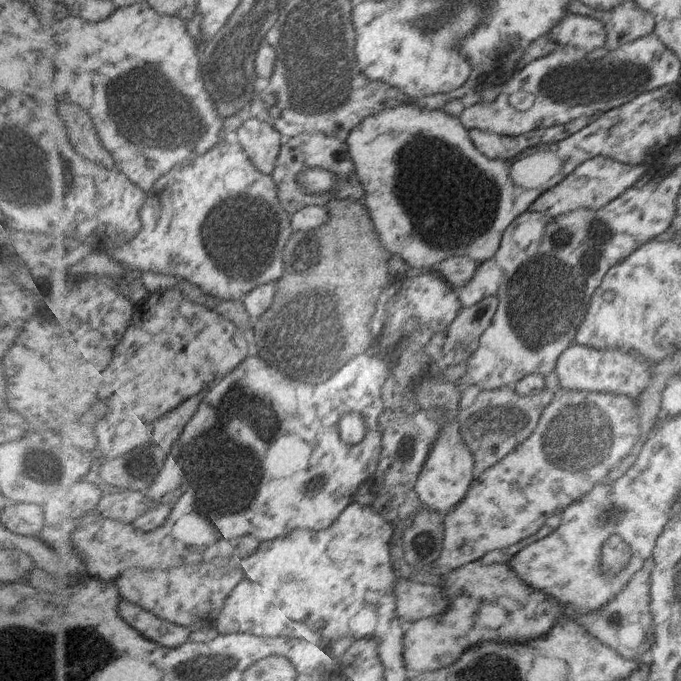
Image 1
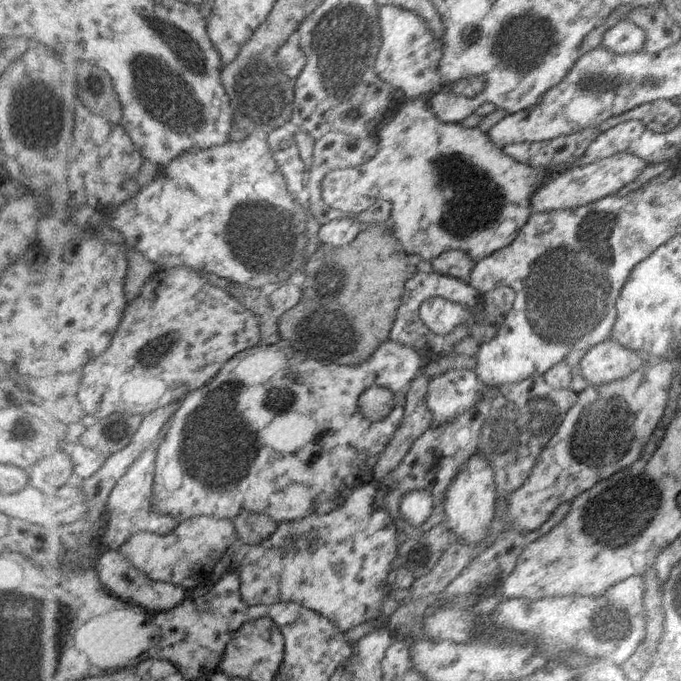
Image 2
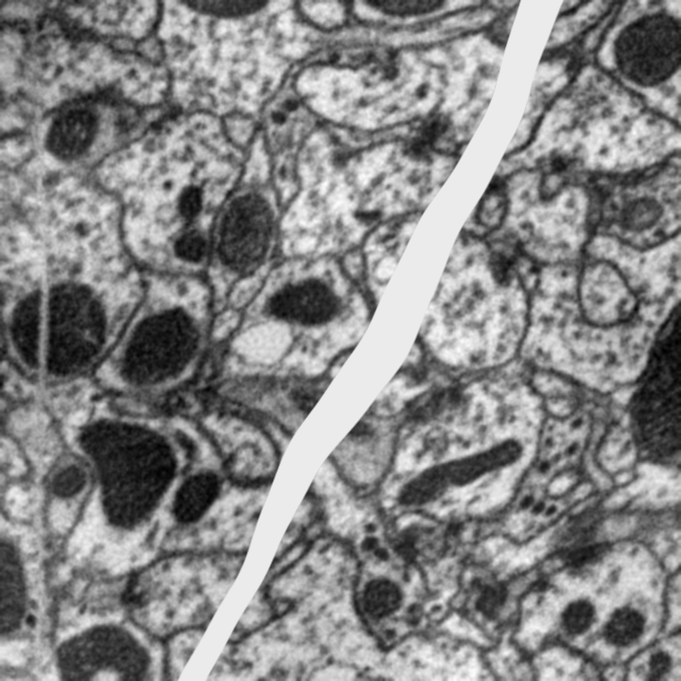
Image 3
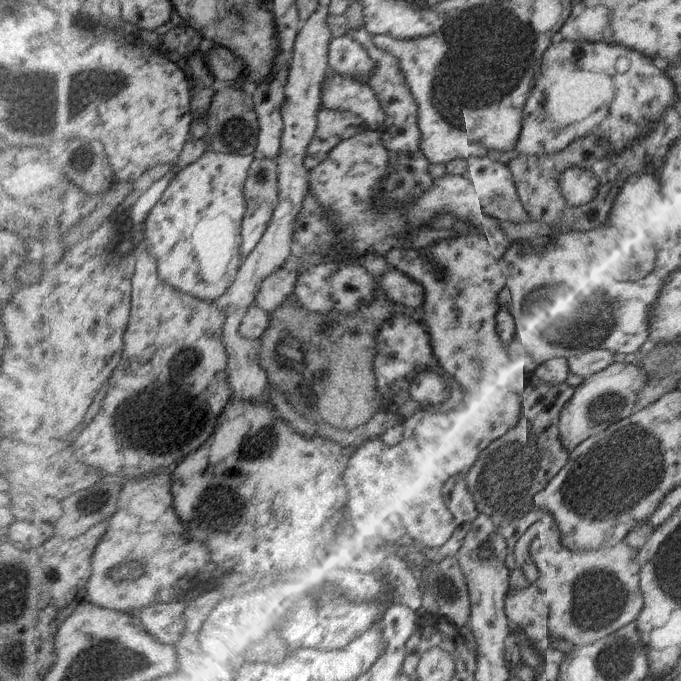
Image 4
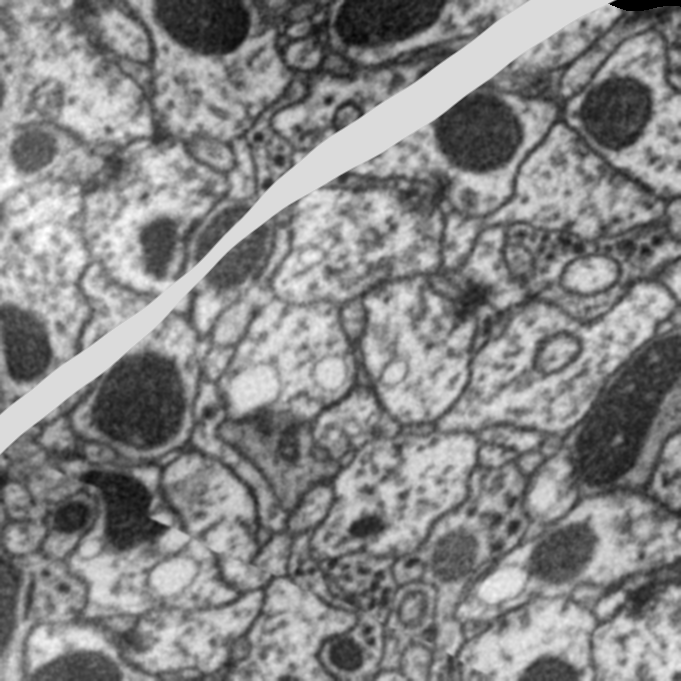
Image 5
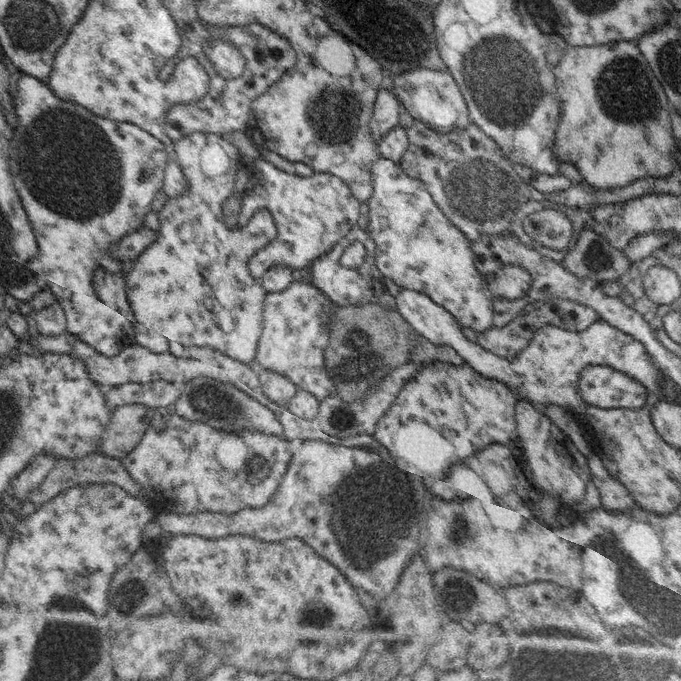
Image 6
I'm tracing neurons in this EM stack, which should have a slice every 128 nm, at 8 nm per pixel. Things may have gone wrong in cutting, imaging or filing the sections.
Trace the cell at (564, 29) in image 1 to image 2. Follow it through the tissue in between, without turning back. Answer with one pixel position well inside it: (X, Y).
(625, 38)

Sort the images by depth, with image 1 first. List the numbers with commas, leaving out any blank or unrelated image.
1, 2, 4, 6, 5, 3

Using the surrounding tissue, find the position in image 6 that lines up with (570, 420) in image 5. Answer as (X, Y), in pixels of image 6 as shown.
(374, 76)

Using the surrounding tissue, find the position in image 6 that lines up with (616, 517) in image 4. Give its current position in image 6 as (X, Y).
(549, 72)

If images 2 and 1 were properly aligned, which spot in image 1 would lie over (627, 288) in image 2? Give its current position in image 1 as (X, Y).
(601, 295)

